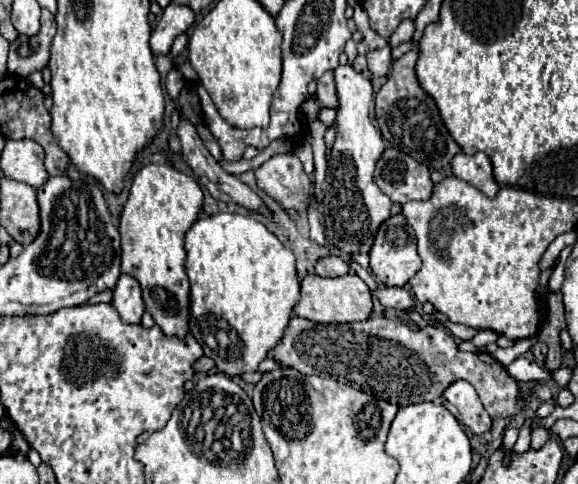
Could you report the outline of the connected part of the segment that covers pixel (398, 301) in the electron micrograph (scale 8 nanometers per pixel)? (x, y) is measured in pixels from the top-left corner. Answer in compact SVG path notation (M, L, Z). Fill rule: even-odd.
M379 284L375 290L371 290L373 298L377 298L385 308L397 308L397 310L409 310L413 306L413 298L409 290L397 288L397 286L385 286Z

